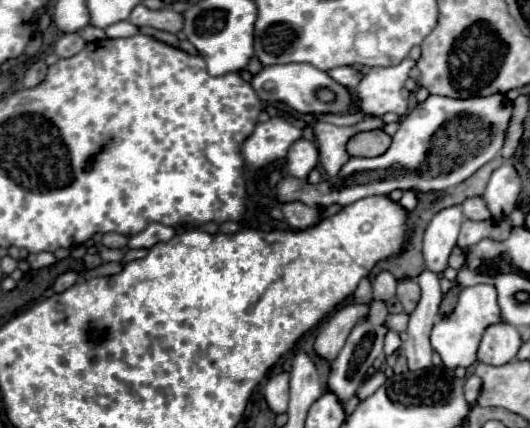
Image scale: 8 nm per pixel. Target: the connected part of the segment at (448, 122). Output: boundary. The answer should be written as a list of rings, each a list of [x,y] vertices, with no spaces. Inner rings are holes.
[[[503,94],[467,100],[429,96],[403,118],[385,154],[375,158],[351,158],[337,176],[321,180],[319,184],[285,176],[275,186],[275,198],[281,204],[303,202],[313,208],[329,208],[331,204],[347,206],[365,196],[389,194],[395,188],[431,192],[455,186],[499,154],[513,110],[513,102],[503,104],[503,98]]]

